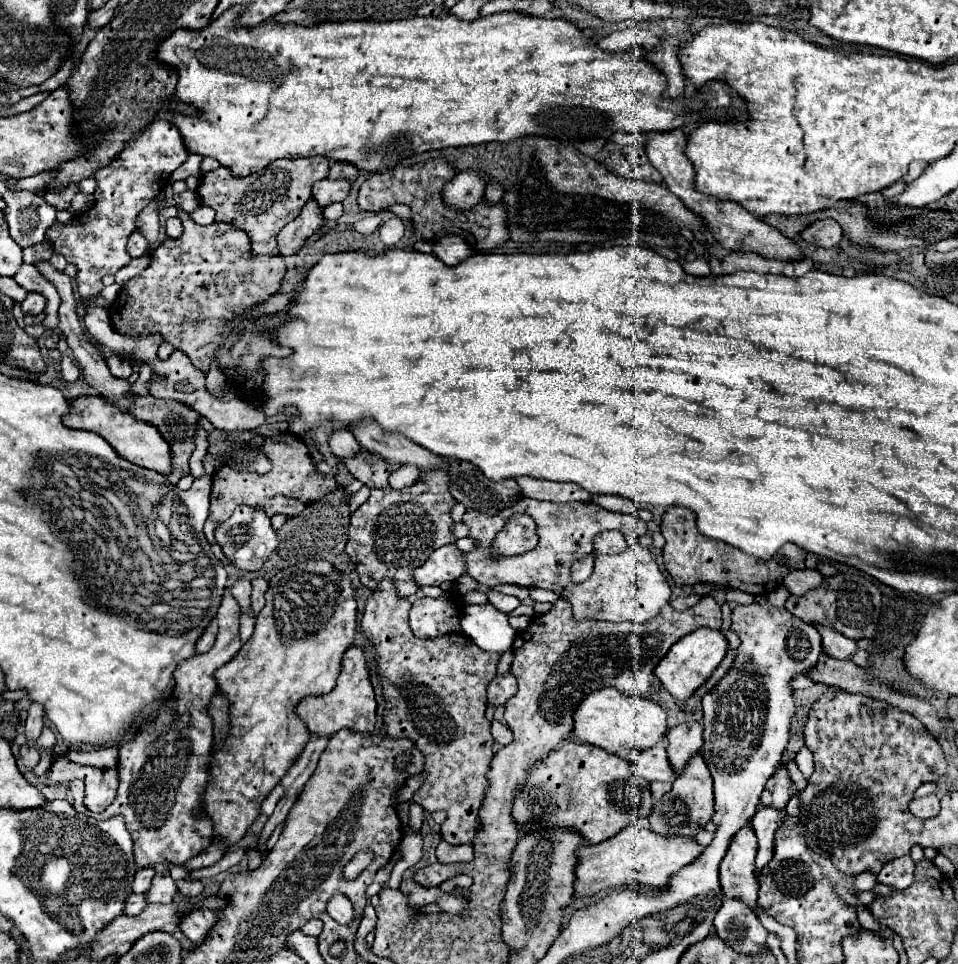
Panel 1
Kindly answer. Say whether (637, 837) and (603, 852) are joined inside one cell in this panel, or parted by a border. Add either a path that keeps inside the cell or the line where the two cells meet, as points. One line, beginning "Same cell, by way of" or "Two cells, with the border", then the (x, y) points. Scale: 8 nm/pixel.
Same cell, by way of (621, 841)

